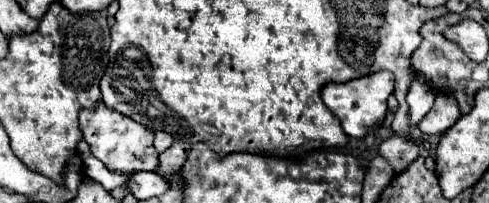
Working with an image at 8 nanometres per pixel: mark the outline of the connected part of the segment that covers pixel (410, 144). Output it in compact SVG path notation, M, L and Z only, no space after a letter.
M393 134L379 144L379 156L383 156L391 164L393 172L399 174L419 156L419 144L411 134Z

